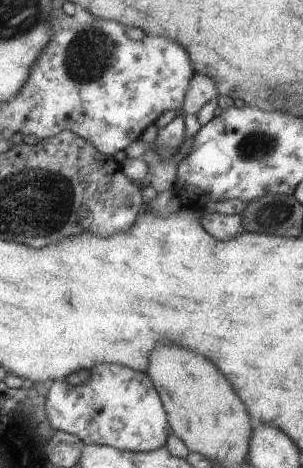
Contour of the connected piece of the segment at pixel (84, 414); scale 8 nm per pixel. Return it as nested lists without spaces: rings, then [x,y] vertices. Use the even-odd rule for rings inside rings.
[[[96,364],[81,385],[68,384],[65,379],[52,381],[45,395],[45,415],[55,431],[73,434],[84,445],[94,443],[123,451],[153,451],[164,445],[170,434],[168,414],[150,378],[114,364]]]

